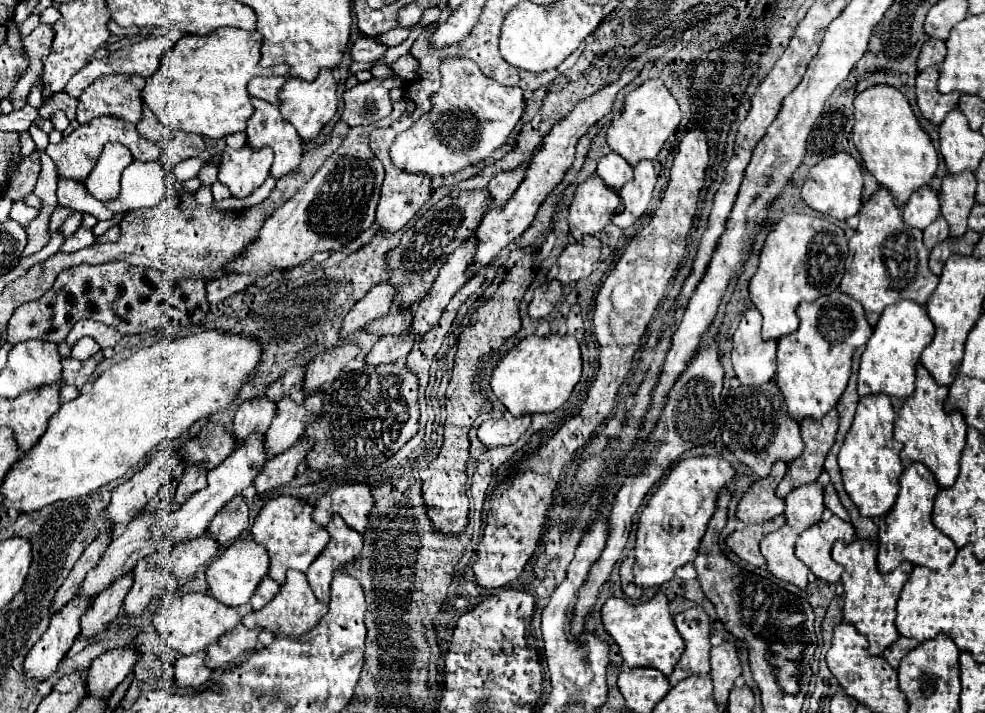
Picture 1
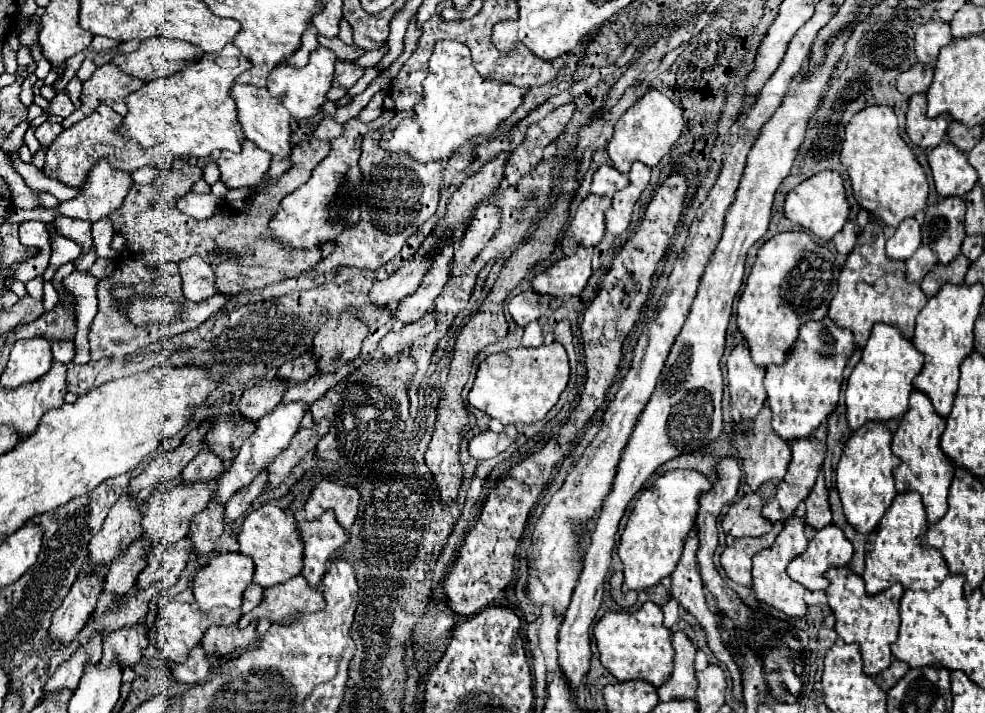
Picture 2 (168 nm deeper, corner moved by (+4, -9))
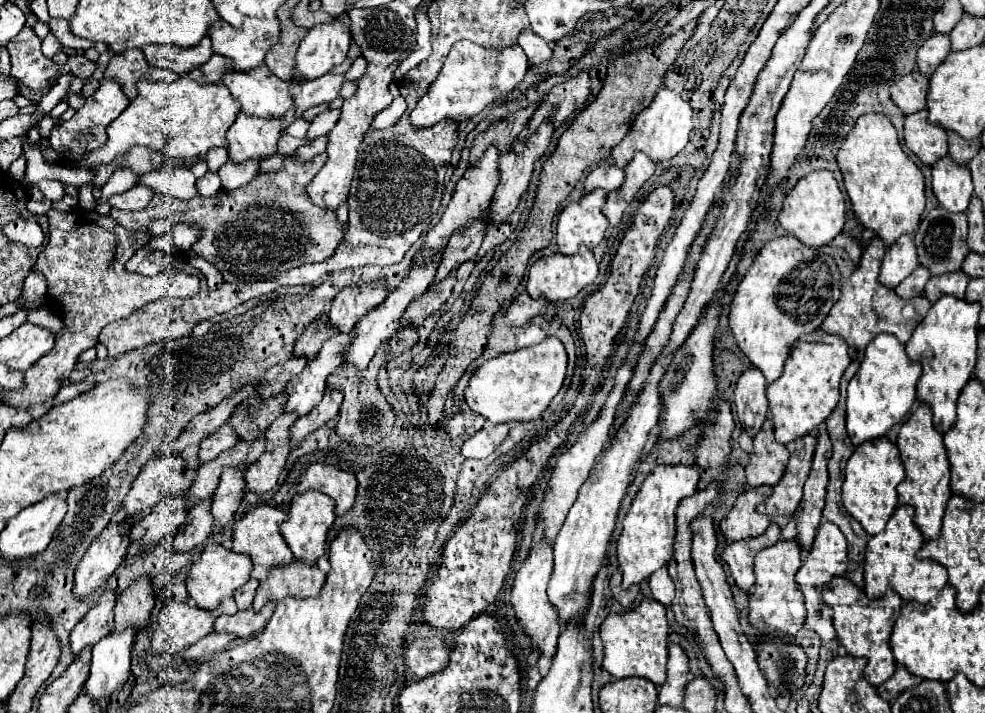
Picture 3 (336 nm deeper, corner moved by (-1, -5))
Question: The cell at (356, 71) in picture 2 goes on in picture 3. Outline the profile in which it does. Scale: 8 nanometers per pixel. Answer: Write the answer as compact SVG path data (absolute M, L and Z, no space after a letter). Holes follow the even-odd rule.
M325 74L317 80L301 84L299 94L295 96L295 116L301 116L307 108L321 102L333 102L345 82L345 74Z

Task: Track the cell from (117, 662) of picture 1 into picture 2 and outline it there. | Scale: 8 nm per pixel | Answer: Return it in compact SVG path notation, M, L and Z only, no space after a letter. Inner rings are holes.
M144 624L124 626L104 636L104 654L102 664L118 660L120 666L132 666L142 658L142 650L148 646Z

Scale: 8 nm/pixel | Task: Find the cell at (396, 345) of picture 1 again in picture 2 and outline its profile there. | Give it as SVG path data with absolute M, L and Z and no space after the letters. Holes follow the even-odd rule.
M430 312L424 318L420 318L418 322L412 322L412 324L406 324L406 326L398 328L398 330L388 332L380 340L380 348L382 348L384 356L396 356L400 352L408 352L412 342L418 336L426 336L428 332L432 332L434 326L436 326L436 314Z

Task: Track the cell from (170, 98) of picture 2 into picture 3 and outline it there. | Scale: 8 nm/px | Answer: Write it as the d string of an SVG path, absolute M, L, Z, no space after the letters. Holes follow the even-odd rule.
M213 54L209 62L173 82L139 81L137 98L107 126L107 144L91 152L85 164L111 162L113 158L125 154L125 150L133 144L163 150L169 158L197 158L205 156L211 148L227 148L229 142L225 134L239 114L239 104L231 98L229 88L223 84L225 72L231 70L231 58Z

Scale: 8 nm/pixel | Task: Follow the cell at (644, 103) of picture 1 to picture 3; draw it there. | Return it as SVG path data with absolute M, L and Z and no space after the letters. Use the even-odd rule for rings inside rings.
M669 88L659 90L655 94L653 102L635 118L629 134L611 150L611 156L613 156L615 164L619 168L625 168L633 160L635 152L647 154L653 162L673 158L675 154L679 154L685 148L685 144L689 140L689 134L691 134L691 128L693 128L691 118L693 118L693 108L689 106L689 102L685 102L681 96L677 96Z

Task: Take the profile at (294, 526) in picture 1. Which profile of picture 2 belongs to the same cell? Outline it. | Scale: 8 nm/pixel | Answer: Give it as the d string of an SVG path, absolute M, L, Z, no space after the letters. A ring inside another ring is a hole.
M264 504L258 510L252 510L238 534L240 554L250 556L256 564L254 582L262 588L286 582L300 574L302 570L302 540L296 532L296 520L294 516L288 516L282 508L276 508L272 504Z

